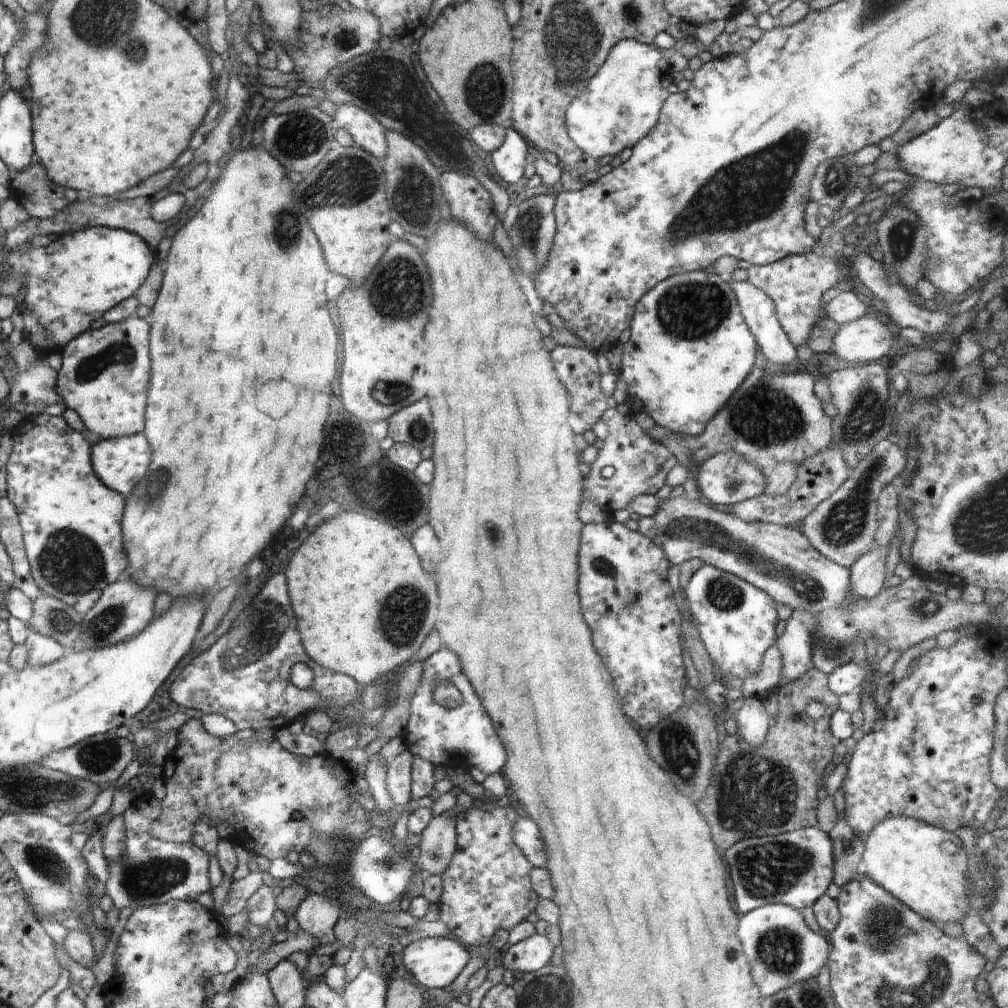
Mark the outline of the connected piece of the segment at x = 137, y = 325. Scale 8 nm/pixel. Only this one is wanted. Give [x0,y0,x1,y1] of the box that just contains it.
[57,316,151,439]

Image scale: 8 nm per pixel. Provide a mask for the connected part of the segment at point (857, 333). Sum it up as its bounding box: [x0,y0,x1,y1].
[834,316,897,362]

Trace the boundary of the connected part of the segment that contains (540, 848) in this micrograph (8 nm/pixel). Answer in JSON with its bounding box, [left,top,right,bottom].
[512,815,548,869]

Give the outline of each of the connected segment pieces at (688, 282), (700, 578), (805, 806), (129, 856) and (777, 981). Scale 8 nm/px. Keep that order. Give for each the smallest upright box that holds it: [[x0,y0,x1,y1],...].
[[620,270,757,437],[682,565,779,679],[698,668,839,850],[105,796,211,910],[738,903,831,998]]

